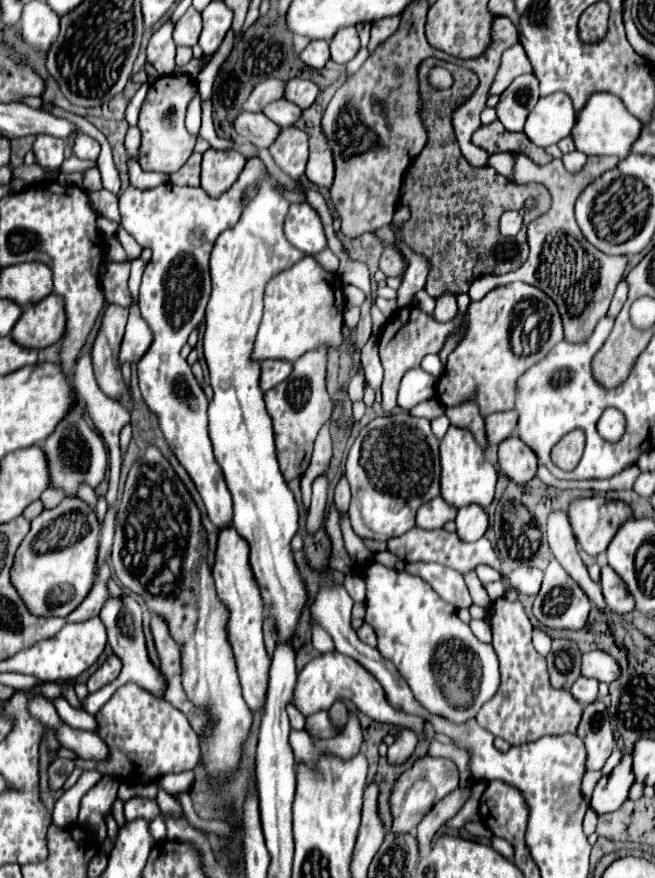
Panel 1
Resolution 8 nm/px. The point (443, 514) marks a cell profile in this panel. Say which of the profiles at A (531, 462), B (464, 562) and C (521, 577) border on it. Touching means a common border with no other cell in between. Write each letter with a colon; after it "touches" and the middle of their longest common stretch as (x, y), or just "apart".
A: apart
B: touches (427, 529)
C: apart

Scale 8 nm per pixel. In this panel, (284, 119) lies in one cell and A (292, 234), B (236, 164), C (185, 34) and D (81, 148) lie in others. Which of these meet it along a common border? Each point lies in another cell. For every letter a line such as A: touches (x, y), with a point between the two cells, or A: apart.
A: apart
B: apart
C: apart
D: apart

